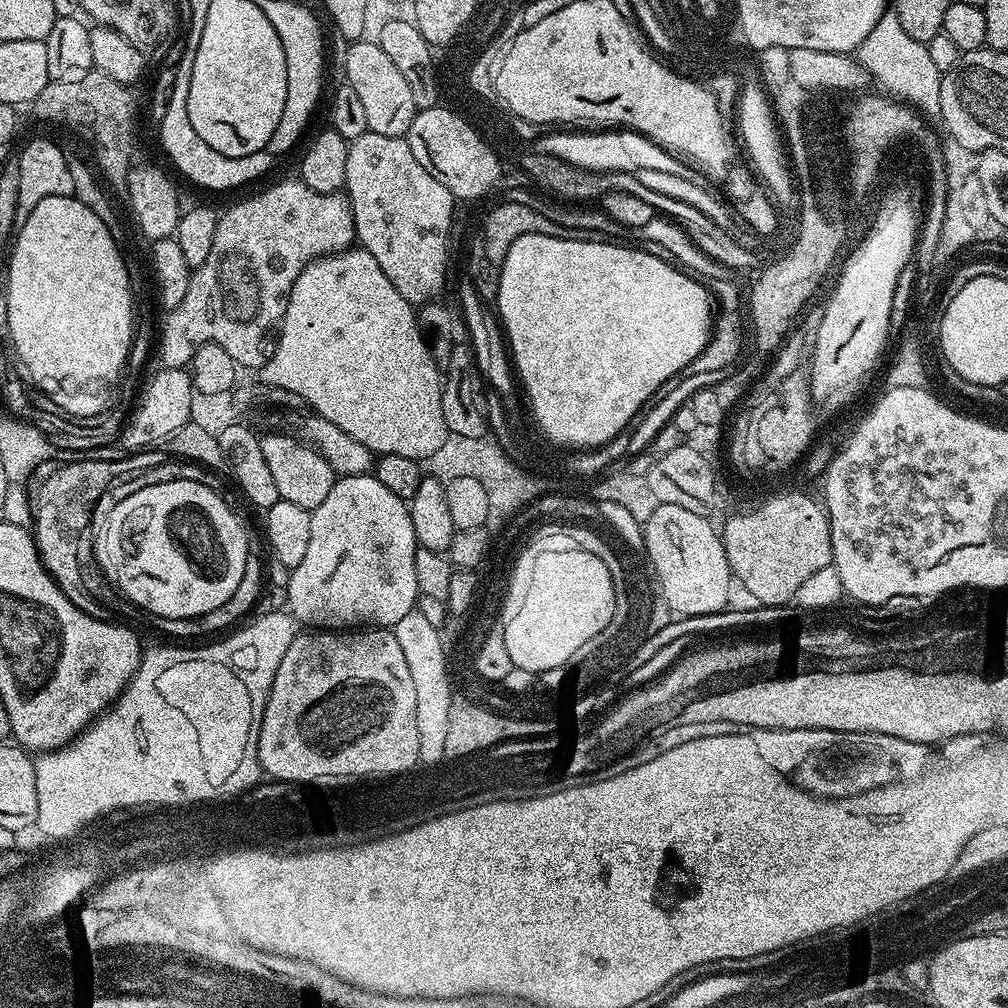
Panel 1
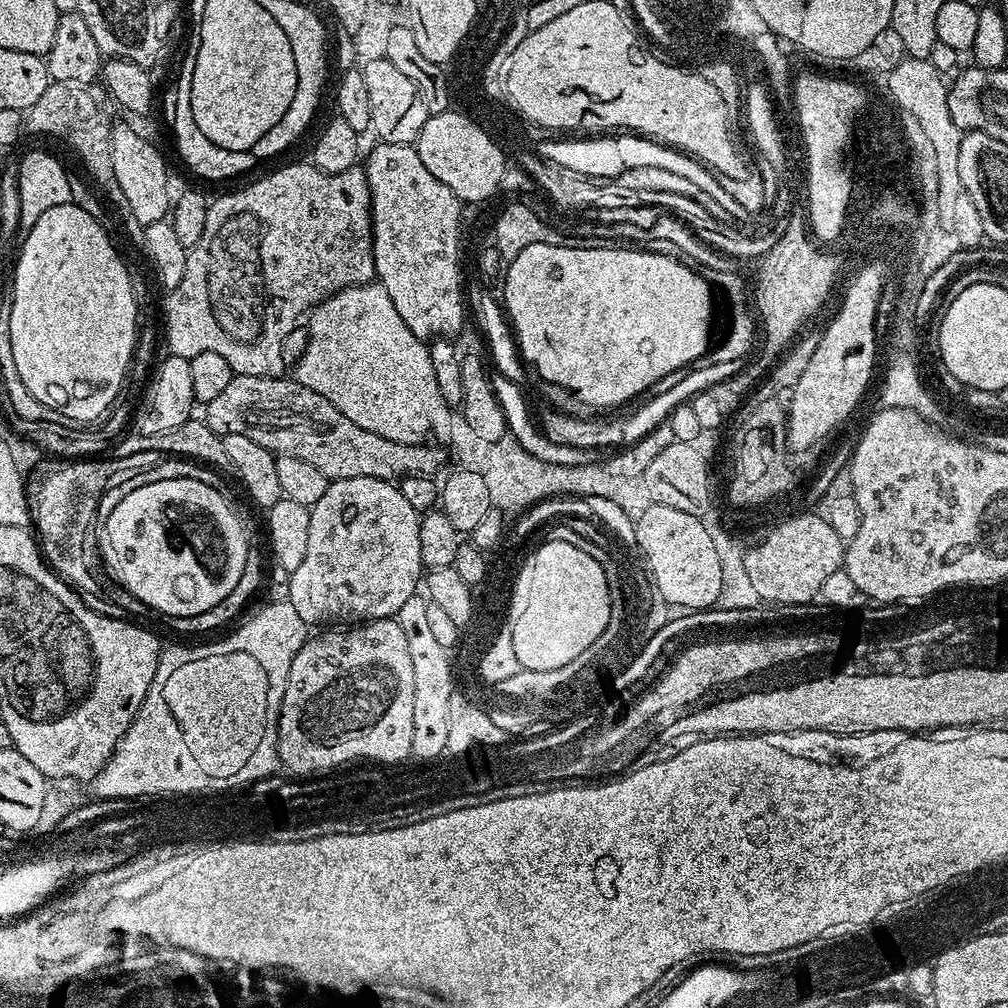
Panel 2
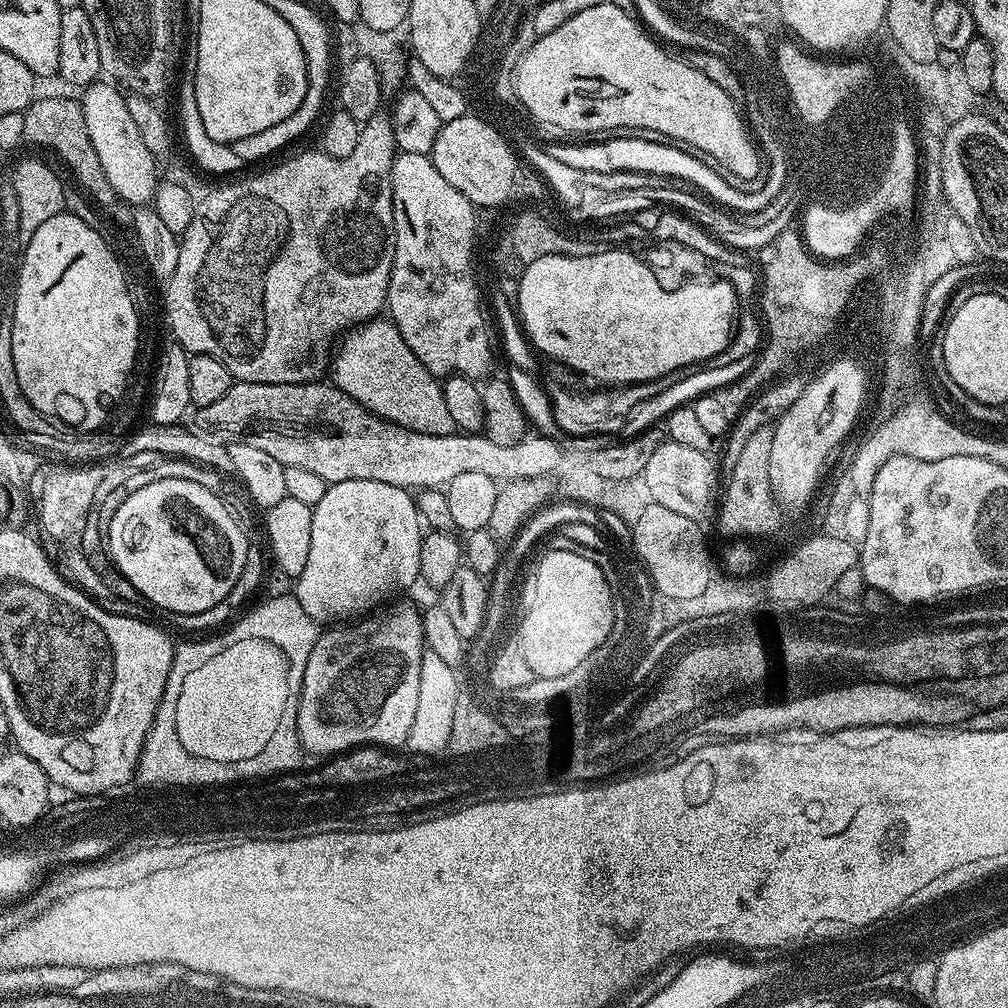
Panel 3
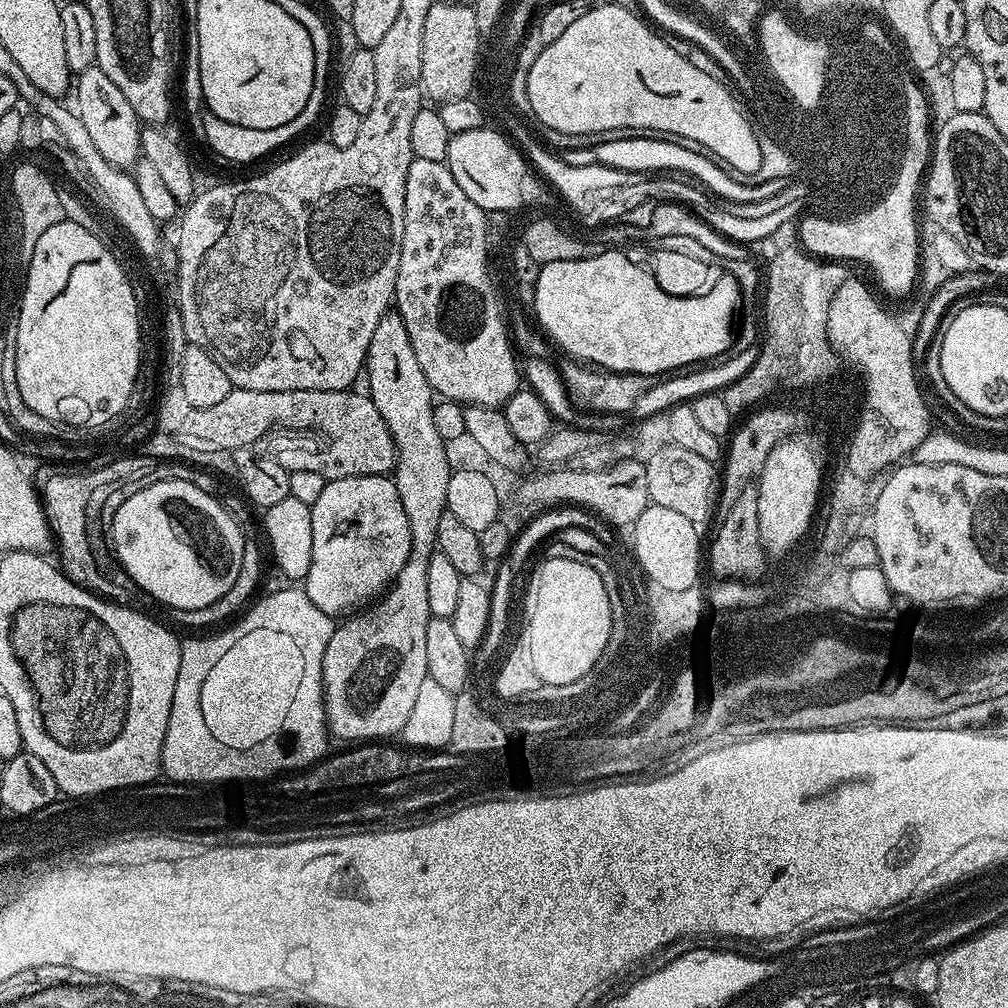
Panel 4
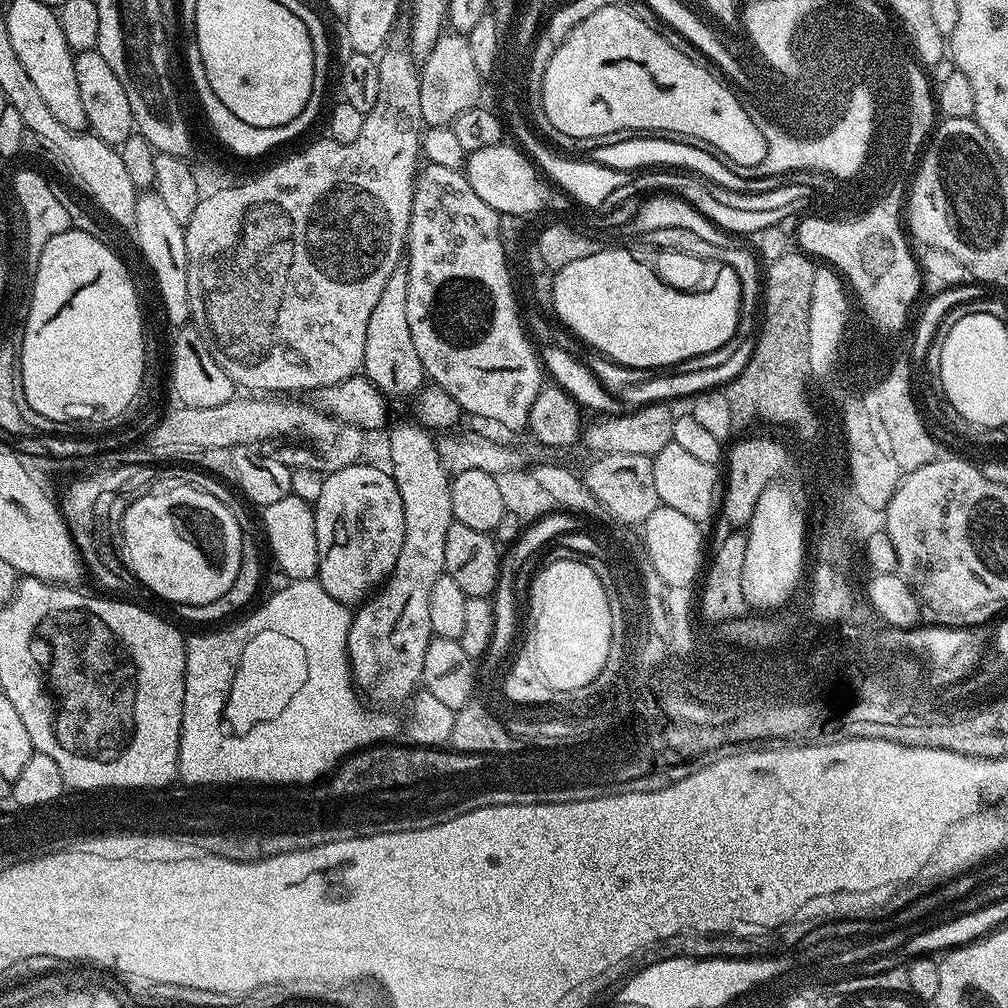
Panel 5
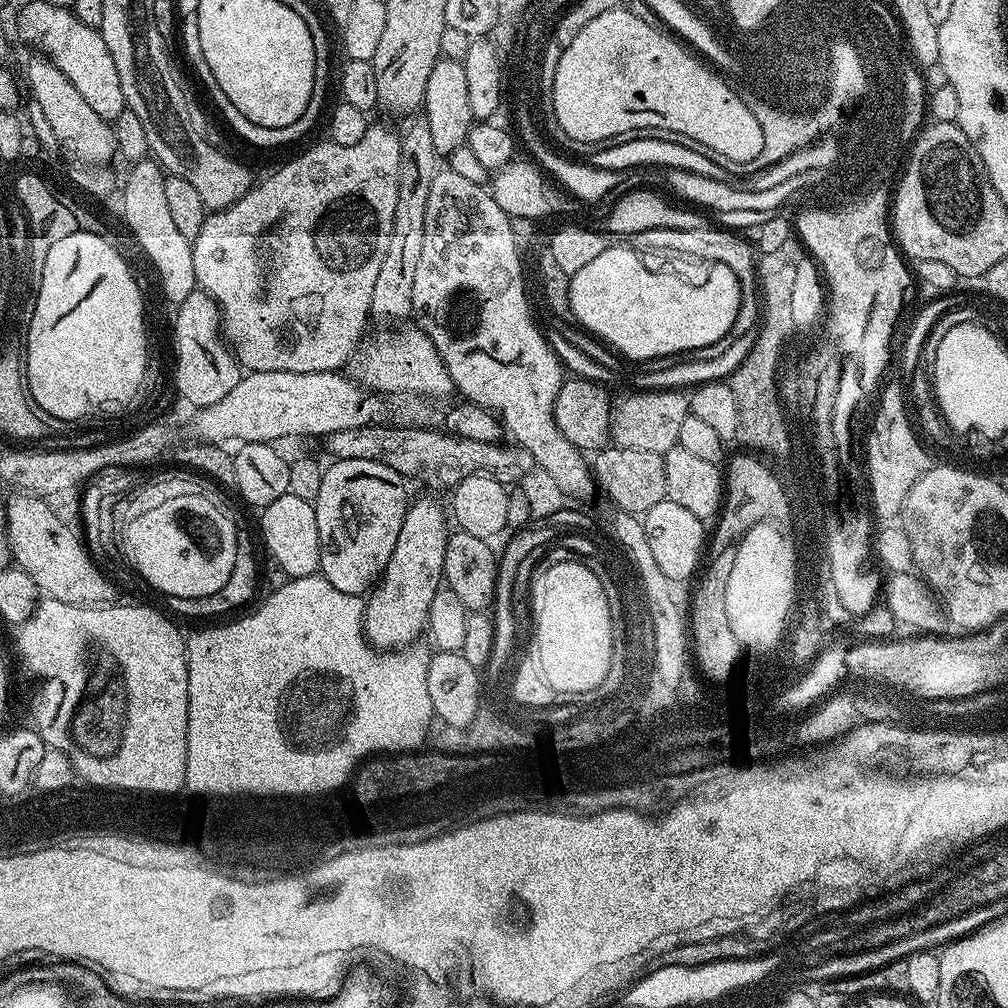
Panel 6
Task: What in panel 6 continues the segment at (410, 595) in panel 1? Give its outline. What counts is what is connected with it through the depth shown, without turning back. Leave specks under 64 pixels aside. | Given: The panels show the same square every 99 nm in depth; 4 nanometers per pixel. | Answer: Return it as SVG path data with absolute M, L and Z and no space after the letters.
M337 460L330 464L324 468L322 486L314 501L320 539L319 575L326 577L336 592L363 597L379 581L386 562L390 562L390 554L394 554L394 542L398 542L402 518L406 518L410 503L408 492L404 489L406 480L390 466L376 461Z

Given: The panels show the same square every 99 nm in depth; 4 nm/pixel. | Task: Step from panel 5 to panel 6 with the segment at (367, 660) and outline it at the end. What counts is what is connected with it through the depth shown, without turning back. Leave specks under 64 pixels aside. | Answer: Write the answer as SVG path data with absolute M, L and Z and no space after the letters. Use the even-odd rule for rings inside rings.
M432 500L409 503L394 554L386 562L384 573L371 589L364 605L364 637L377 650L403 650L415 645L428 623L430 602L442 587L446 542L450 524L446 512ZM444 516L445 520L444 521ZM372 596L372 597L371 597Z

